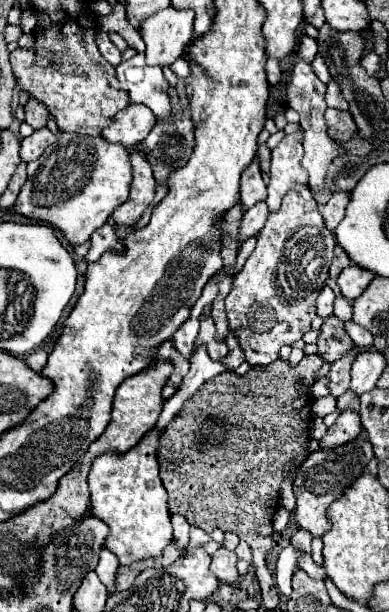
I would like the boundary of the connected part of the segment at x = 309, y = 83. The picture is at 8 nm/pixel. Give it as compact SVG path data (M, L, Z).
M304 61L296 63L296 67L292 71L292 77L290 77L290 83L288 83L288 107L298 111L298 115L300 115L300 127L304 129L304 141L302 141L304 159L302 159L302 165L310 175L310 187L312 189L324 189L324 177L326 177L328 165L332 163L332 159L342 155L342 145L332 141L326 135L324 93L326 93L326 85L314 75L312 67L308 63L304 63Z

